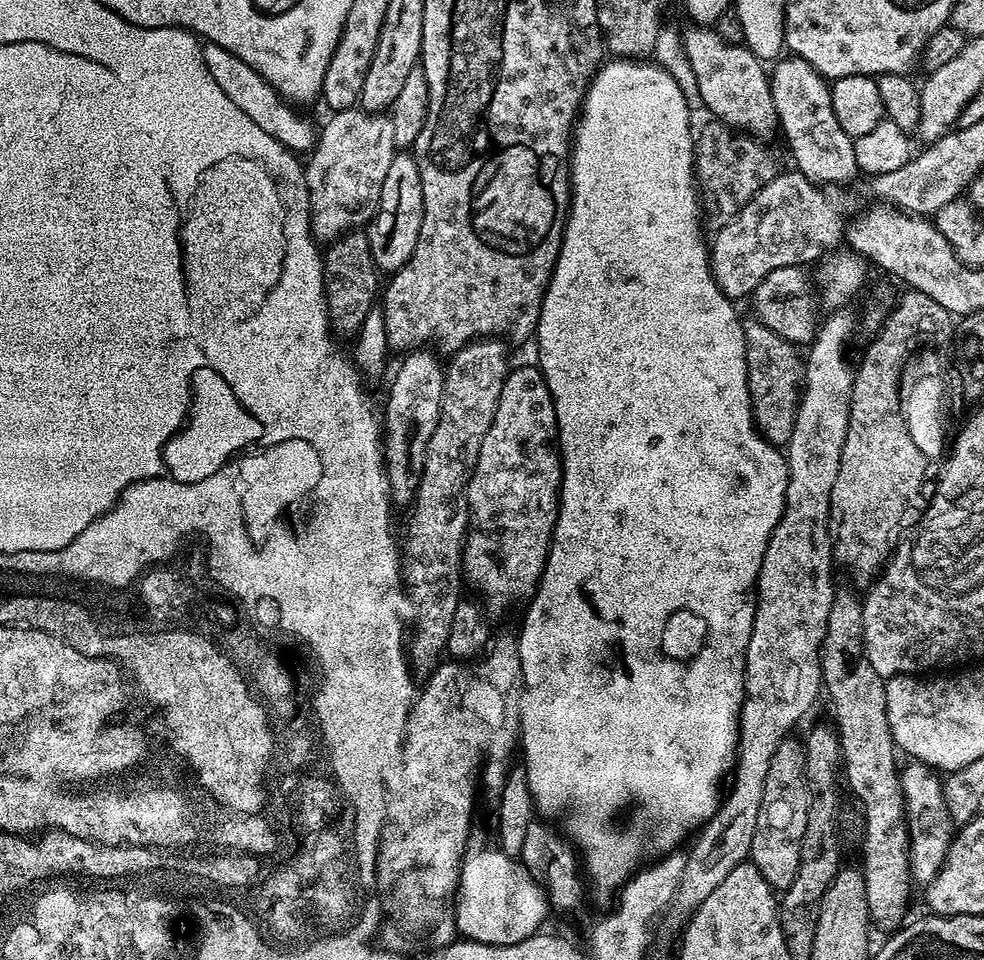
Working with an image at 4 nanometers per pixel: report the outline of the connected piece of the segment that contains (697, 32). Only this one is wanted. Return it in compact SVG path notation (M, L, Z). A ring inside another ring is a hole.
M691 26L684 32L684 56L696 79L700 100L717 120L757 138L768 138L778 128L772 86L765 65L743 43L731 44L708 26Z

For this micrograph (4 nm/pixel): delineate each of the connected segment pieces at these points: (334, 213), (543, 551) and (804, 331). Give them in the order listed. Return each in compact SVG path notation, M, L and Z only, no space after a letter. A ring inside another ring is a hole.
M357 106L331 113L327 118L324 128L322 124L319 129L316 147L304 164L304 187L308 189L311 235L335 242L344 233L359 229L373 219L382 182L386 182L386 173L398 149L391 115L367 112Z
M539 367L516 368L509 371L504 379L502 394L494 410L494 422L490 422L488 439L480 448L480 457L468 484L468 502L473 513L480 512L488 504L488 492L497 488L500 497L496 508L500 511L500 528L493 532L469 531L464 542L464 563L462 576L465 581L476 584L476 588L488 599L492 608L503 604L527 601L536 595L540 587L540 577L544 574L544 564L548 561L548 548L552 545L552 531L556 525L556 515L560 512L560 470L562 461L556 438L556 415L546 378Z
M794 264L774 270L766 274L766 278L762 278L762 282L750 297L750 303L756 307L755 319L761 320L767 328L774 330L774 334L797 346L811 345L816 339L818 325L822 320L822 304L818 299L817 285L815 288L811 278L804 272L807 271L803 267Z

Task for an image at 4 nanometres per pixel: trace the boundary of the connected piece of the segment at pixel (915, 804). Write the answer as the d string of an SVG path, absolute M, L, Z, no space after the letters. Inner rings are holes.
M908 762L900 772L900 789L904 791L907 802L907 821L909 834L909 866L913 881L917 885L931 885L940 873L944 861L948 858L948 850L953 847L952 811L948 808L948 797L941 777L927 764Z

